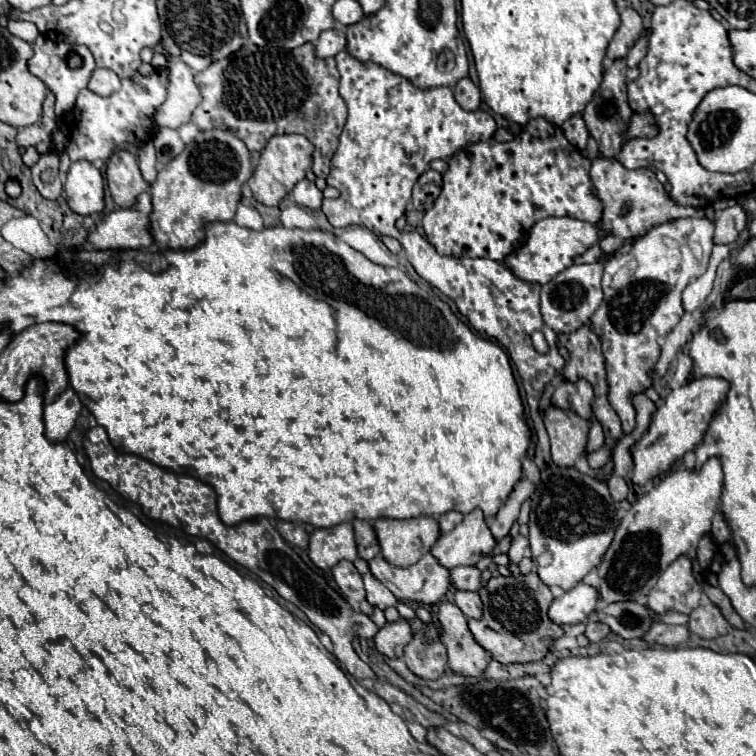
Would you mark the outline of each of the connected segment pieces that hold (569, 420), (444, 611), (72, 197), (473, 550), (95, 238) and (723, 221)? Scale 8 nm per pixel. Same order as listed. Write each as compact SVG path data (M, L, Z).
M550 404L544 412L544 426L552 444L552 460L558 466L572 466L584 454L588 420Z
M440 602L438 626L440 640L448 650L450 670L462 676L480 676L488 666L486 652L472 638L460 608L456 608L450 602Z
M88 160L72 162L64 184L66 202L76 214L96 214L104 210L102 174Z
M474 510L464 516L464 520L448 534L440 534L430 554L440 562L440 566L452 570L456 566L476 566L478 560L496 546L484 514Z
M144 192L136 198L136 204L130 208L116 208L104 220L96 224L96 230L88 234L88 242L94 250L130 250L130 248L142 248L152 244L152 236L148 232L148 214L152 212L150 196Z
M738 202L738 204L722 210L714 222L716 222L714 242L716 244L730 244L744 230L744 226L748 222L748 214L746 214L744 206Z

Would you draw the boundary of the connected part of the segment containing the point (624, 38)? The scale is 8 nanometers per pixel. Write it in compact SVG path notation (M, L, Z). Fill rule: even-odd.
M626 8L626 10L620 12L620 16L622 16L622 24L608 44L608 56L612 60L624 58L628 54L628 50L632 48L632 44L638 40L642 28L644 28L642 26L642 16L636 10Z

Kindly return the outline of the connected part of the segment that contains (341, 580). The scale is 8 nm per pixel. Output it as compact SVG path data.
M338 562L332 568L332 576L336 580L336 584L340 586L340 592L350 600L350 602L362 602L366 598L364 592L364 584L362 584L362 576L358 574L358 570L354 568L352 562Z

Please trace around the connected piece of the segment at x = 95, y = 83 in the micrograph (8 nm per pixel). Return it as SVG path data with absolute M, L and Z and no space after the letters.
M96 68L90 76L90 90L98 96L110 96L120 90L120 78L108 68Z

